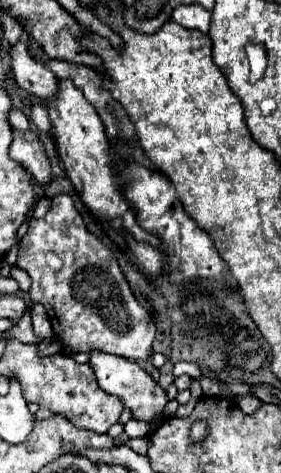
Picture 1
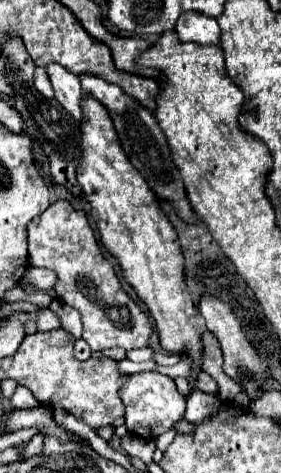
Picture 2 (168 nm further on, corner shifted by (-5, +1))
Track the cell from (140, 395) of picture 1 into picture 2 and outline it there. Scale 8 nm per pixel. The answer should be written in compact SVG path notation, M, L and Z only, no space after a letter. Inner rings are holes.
M144 371L144 373L128 375L128 379L122 383L120 399L126 407L124 417L126 417L128 431L142 439L156 439L160 433L168 431L176 421L180 421L184 417L186 399L178 393L174 379L168 375L162 375L162 373Z

